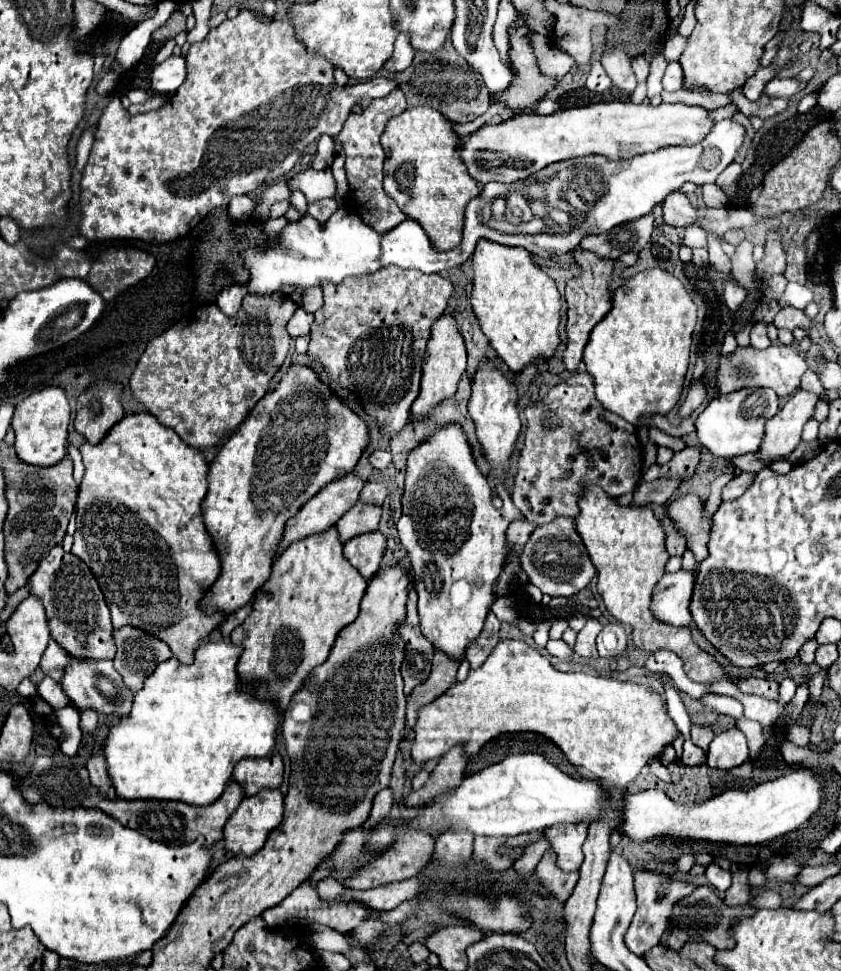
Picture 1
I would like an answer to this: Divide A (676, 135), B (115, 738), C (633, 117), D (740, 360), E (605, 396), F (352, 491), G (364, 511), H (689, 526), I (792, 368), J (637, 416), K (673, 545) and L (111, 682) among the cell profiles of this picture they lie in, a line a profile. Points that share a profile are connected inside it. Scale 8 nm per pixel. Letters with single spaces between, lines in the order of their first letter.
A C
B
D I
E J
F
G
H
K
L

